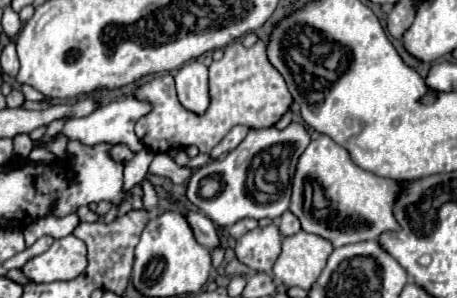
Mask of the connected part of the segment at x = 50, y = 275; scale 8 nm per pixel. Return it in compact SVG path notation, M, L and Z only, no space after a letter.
M76 236L54 240L54 244L40 256L26 262L22 272L32 282L74 280L88 266L86 244Z

